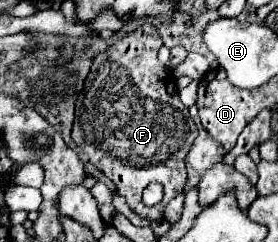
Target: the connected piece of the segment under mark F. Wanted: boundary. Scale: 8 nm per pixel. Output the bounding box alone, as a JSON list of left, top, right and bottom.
[71,24,197,220]

